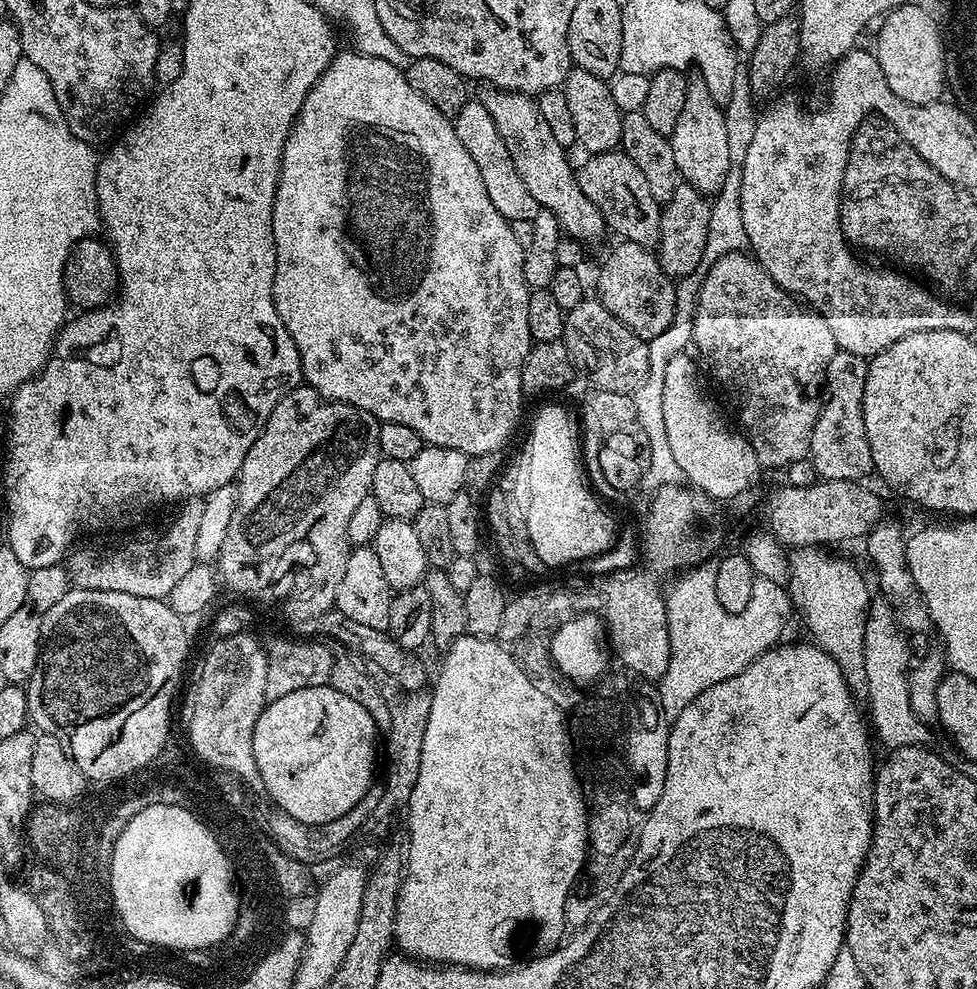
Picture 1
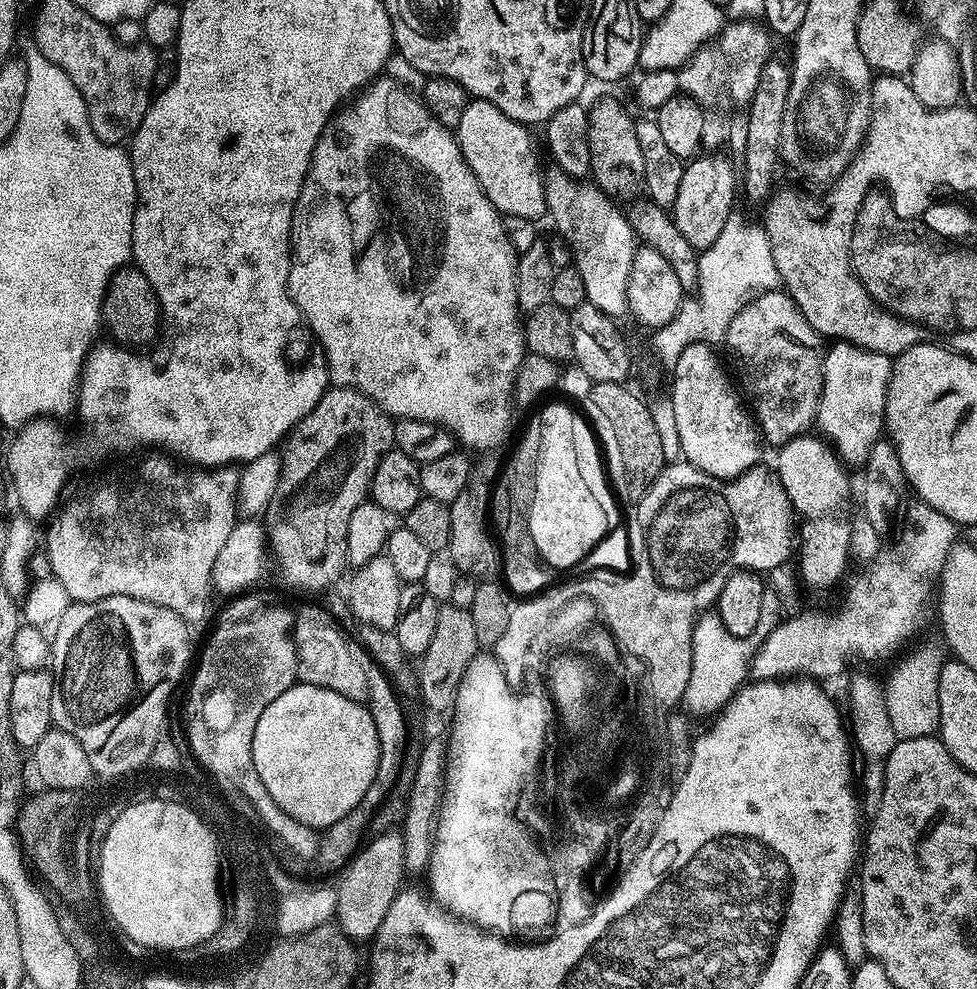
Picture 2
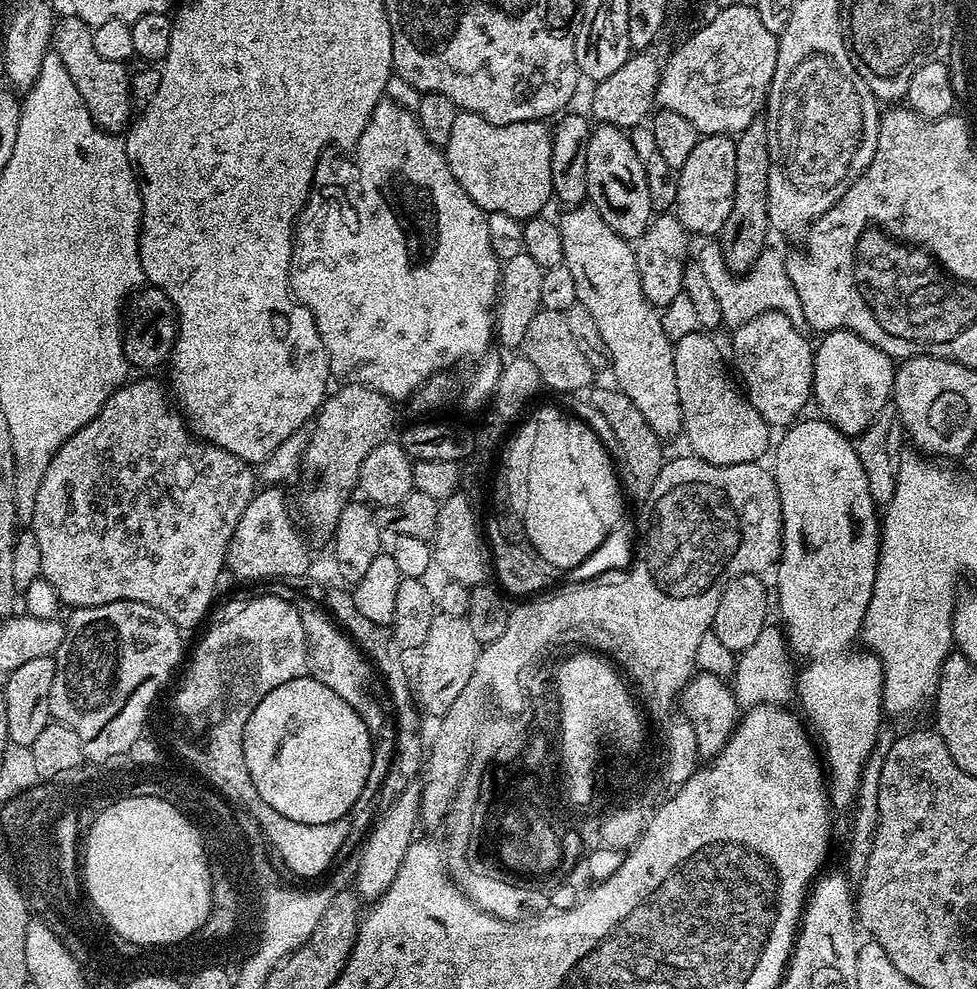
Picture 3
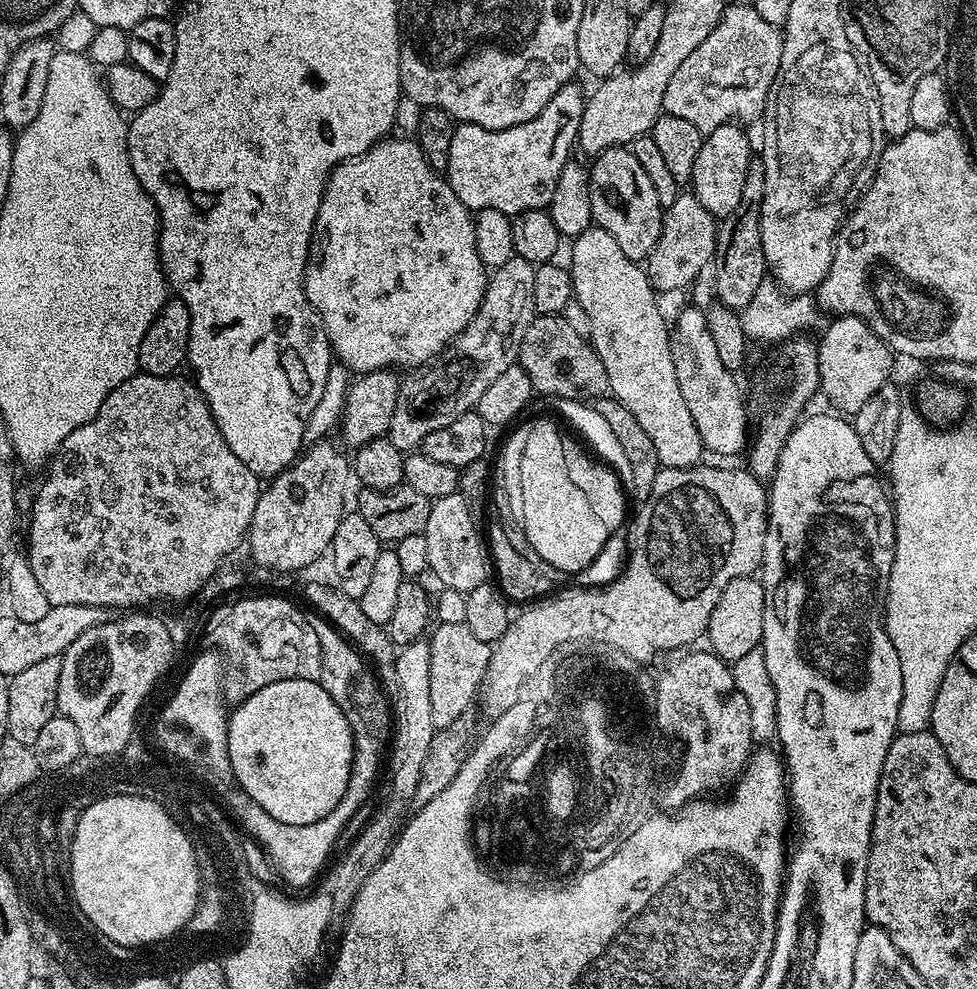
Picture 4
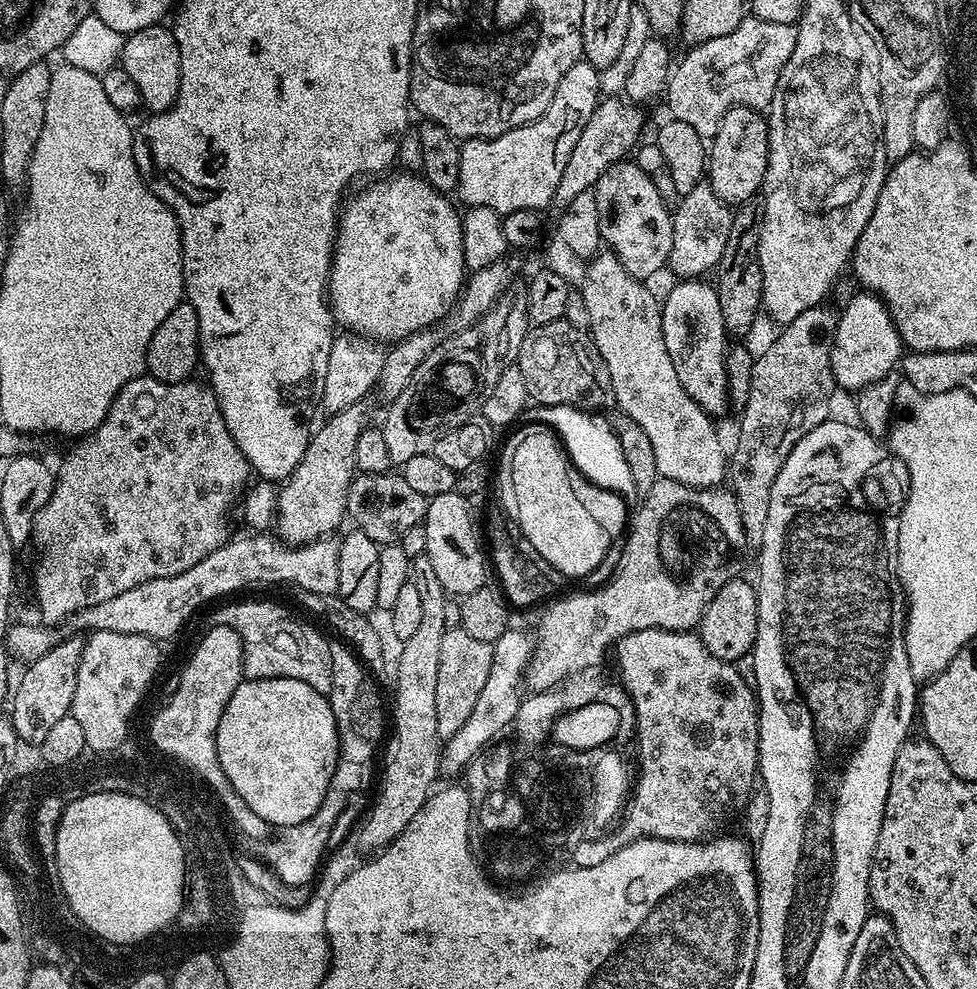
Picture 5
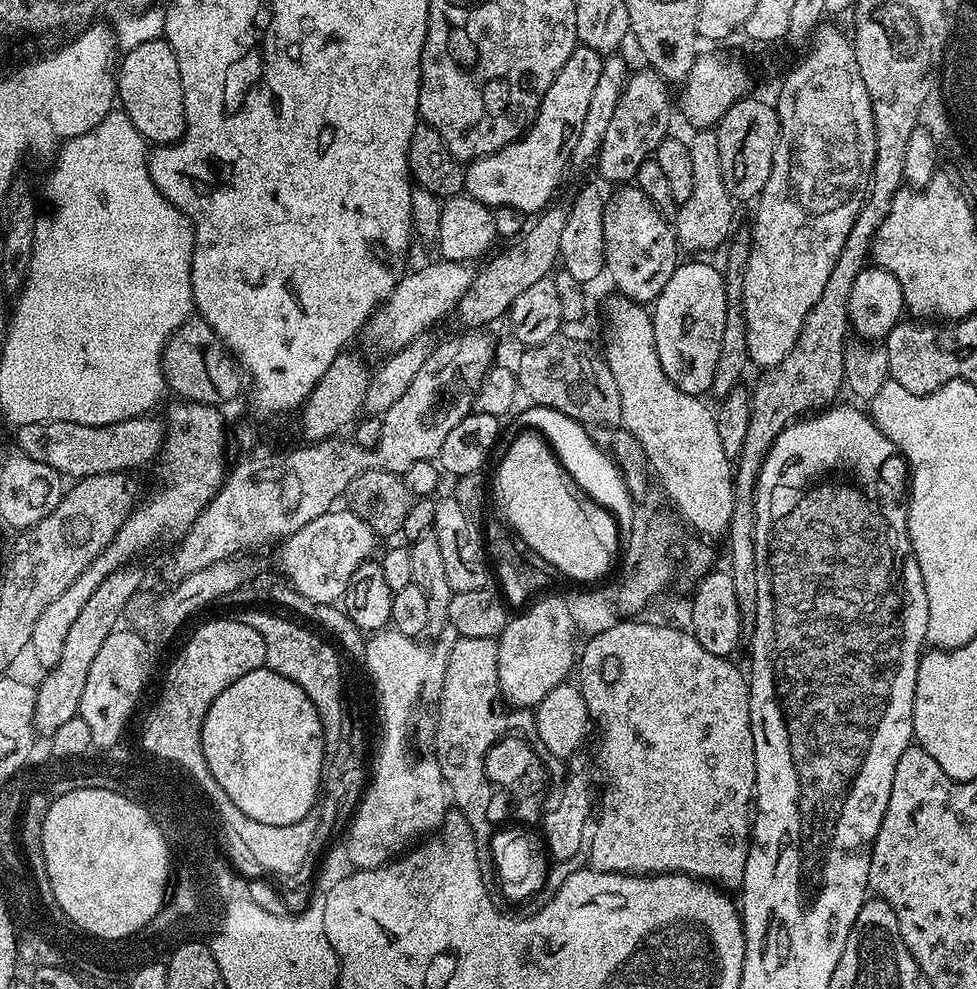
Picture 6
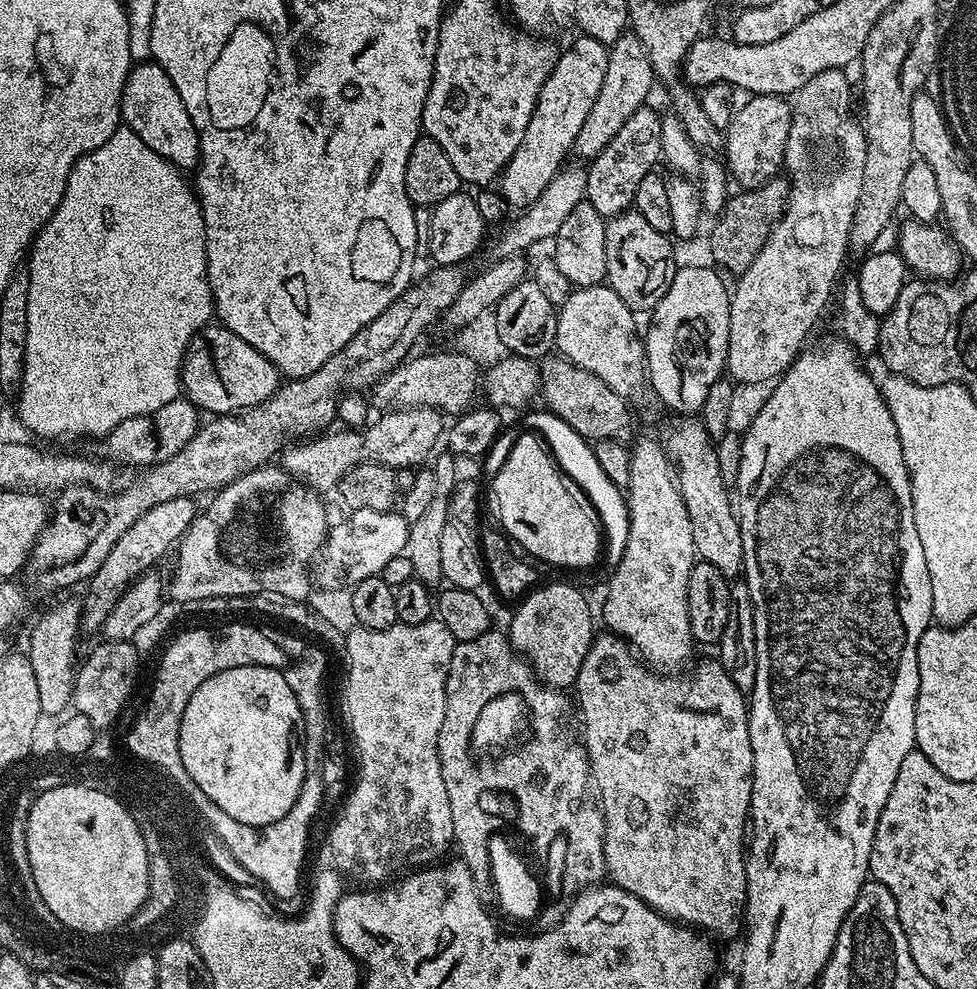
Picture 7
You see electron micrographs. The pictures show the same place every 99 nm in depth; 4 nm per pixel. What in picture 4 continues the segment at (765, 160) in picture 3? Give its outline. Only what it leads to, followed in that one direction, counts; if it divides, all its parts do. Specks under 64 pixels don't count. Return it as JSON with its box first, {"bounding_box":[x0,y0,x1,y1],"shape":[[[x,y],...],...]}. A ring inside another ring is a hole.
{"bounding_box":[714,158,770,309],"shape":[[[754,158],[748,164],[746,174],[746,186],[742,186],[742,198],[740,205],[728,216],[719,221],[716,233],[716,254],[714,257],[714,268],[716,264],[716,296],[715,299],[728,308],[742,309],[750,302],[762,286],[766,278],[766,261],[764,259],[764,247],[762,246],[762,230],[760,229],[760,207],[763,204],[764,191],[768,187],[770,172],[764,169],[764,164],[760,158]]]}

